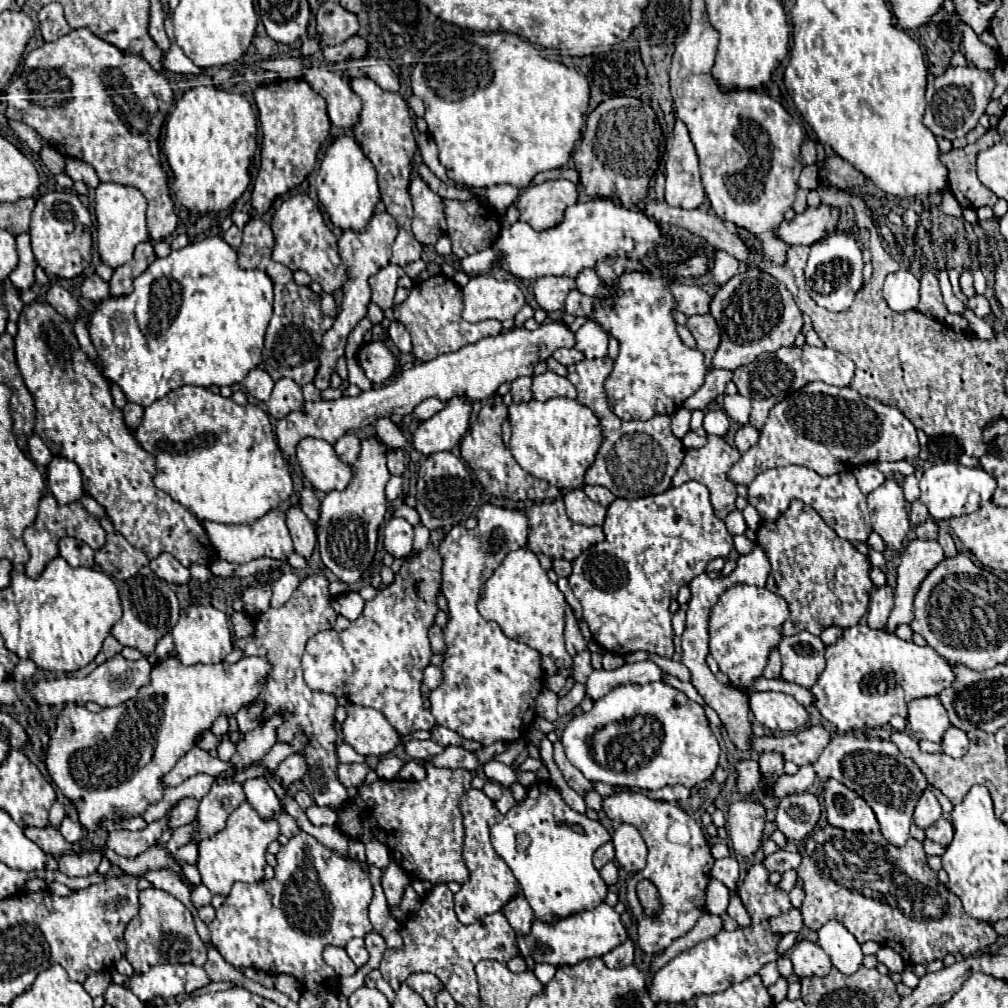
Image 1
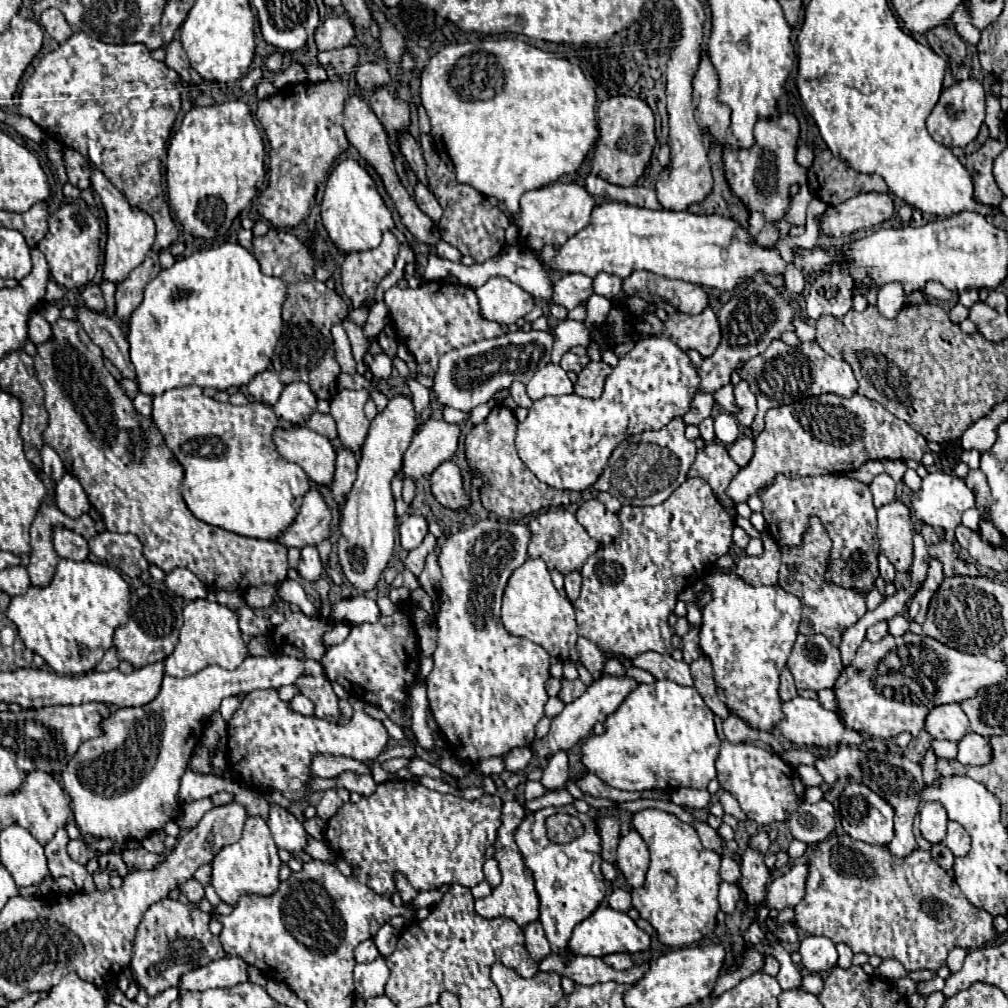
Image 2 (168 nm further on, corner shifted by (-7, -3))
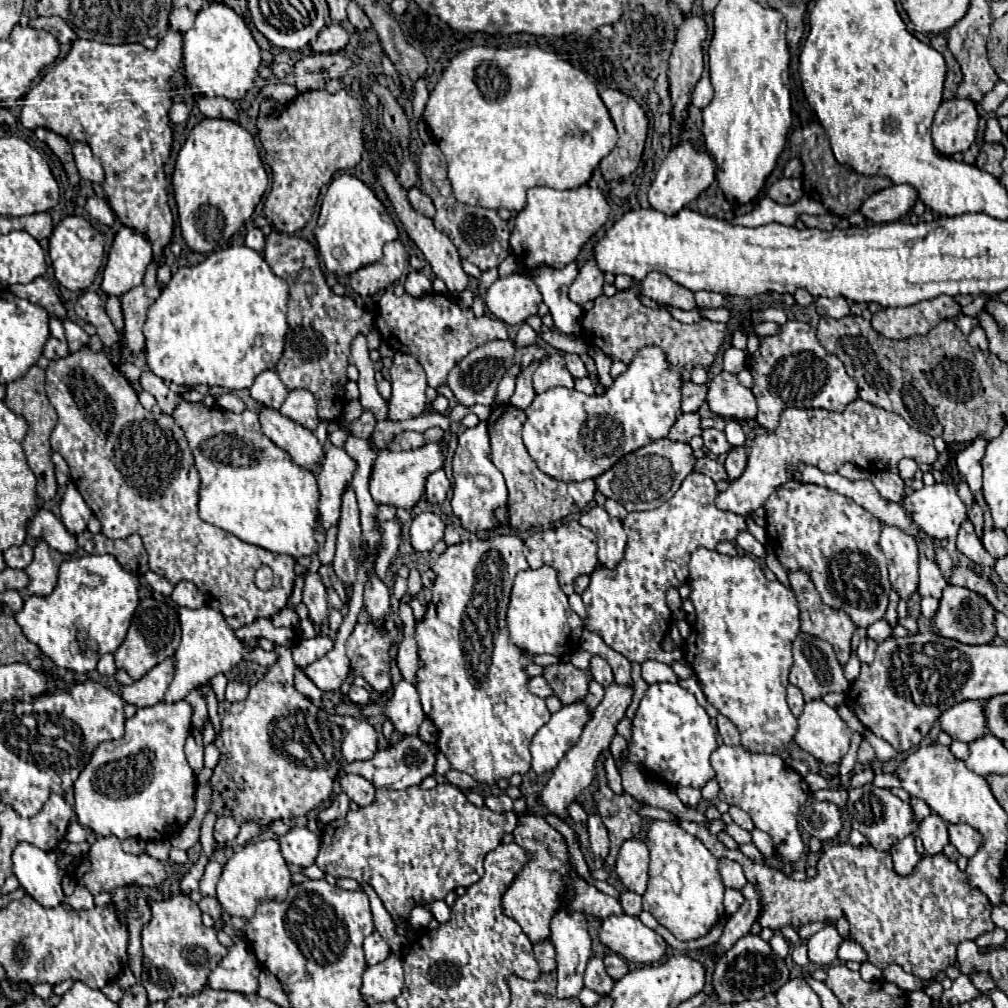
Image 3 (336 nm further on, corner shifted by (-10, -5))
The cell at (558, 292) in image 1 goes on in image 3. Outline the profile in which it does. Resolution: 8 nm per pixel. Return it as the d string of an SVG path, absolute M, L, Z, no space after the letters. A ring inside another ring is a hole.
M588 260L576 280L570 286L570 298L576 304L586 304L588 300L596 300L598 296L602 296L602 286L604 286L604 272L598 268L596 260Z

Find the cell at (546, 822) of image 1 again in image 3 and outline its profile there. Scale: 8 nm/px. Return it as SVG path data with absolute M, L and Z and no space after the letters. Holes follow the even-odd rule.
M560 910L552 918L550 930L552 930L550 942L556 948L556 962L558 962L556 996L558 998L574 998L584 988L584 982L582 982L584 980L584 970L586 970L586 964L588 964L590 954L592 954L592 946L590 946L592 940L590 940L590 934L588 934L588 920L580 912Z

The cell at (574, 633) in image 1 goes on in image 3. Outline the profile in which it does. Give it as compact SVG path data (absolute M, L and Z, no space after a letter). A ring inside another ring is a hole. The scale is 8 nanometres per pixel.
M594 656L594 658L590 660L590 674L592 674L592 678L594 678L598 684L602 684L604 688L608 688L610 684L614 684L612 668L610 668L610 664L608 664L604 658L600 658L600 656Z

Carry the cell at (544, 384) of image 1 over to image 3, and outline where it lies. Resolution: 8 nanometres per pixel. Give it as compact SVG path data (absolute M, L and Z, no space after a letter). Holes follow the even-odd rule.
M550 354L542 360L542 364L534 370L534 390L536 394L542 394L548 388L554 386L564 386L564 388L574 388L574 378L568 372L562 354Z

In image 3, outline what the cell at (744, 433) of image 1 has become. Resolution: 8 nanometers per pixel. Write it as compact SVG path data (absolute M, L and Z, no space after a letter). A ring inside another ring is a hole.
M736 448L732 450L726 460L724 460L724 468L728 472L728 480L736 480L742 472L744 472L744 466L746 466L746 448Z

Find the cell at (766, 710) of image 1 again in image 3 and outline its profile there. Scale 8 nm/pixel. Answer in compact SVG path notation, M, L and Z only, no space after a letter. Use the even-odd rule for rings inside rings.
M824 700L808 702L798 718L794 742L824 764L838 764L850 748L850 728L838 716L836 708Z

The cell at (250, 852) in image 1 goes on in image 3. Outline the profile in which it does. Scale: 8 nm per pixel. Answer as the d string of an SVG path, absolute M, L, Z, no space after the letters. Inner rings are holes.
M266 838L236 850L232 858L226 862L222 878L218 882L218 902L230 916L238 916L244 922L248 922L262 900L284 900L290 886L292 874L284 862L280 846L274 838Z

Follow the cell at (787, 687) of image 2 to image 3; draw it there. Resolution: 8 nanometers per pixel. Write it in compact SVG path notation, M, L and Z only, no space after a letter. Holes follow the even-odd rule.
M788 686L788 706L792 710L794 716L800 716L802 714L802 708L804 708L804 698L800 694L800 690L796 686Z

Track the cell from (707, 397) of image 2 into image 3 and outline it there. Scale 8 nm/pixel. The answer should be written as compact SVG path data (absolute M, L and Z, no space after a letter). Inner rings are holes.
M682 414L674 426L670 428L668 432L668 440L674 440L674 442L690 442L690 438L694 436L700 436L702 430L700 430L700 416L698 414Z

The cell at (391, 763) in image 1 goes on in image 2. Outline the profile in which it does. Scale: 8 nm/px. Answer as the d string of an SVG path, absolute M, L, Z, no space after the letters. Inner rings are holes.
M417 756L409 760L407 770L409 770L413 776L417 776L417 778L421 778L421 776L433 776L433 778L439 778L439 776L443 774L437 766L433 766L431 762L427 762L427 760L423 760L423 758L417 758Z

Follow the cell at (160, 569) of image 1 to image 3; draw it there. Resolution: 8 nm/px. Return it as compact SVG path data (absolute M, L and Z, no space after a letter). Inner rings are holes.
M178 582L174 586L174 592L172 592L172 600L178 604L178 606L184 606L184 608L202 608L206 604L206 598L204 594L200 594L200 590L196 590L196 586L192 582Z

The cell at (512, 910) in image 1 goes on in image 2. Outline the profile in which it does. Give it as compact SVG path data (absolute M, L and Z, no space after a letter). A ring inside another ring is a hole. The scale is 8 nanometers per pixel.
M539 920L529 922L527 926L523 926L523 934L525 934L527 952L529 952L529 956L531 956L535 962L539 962L539 960L543 960L547 954L551 954L551 944L547 942L545 932L543 932L543 926L541 926Z

